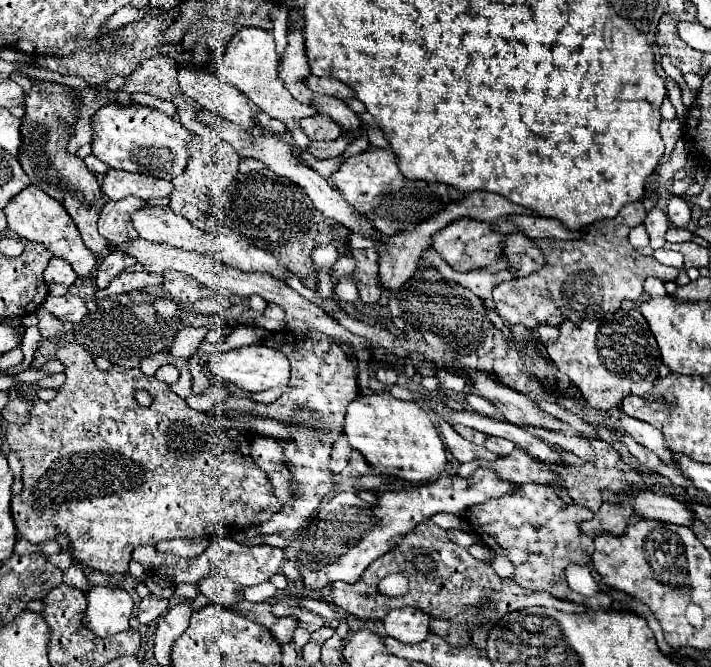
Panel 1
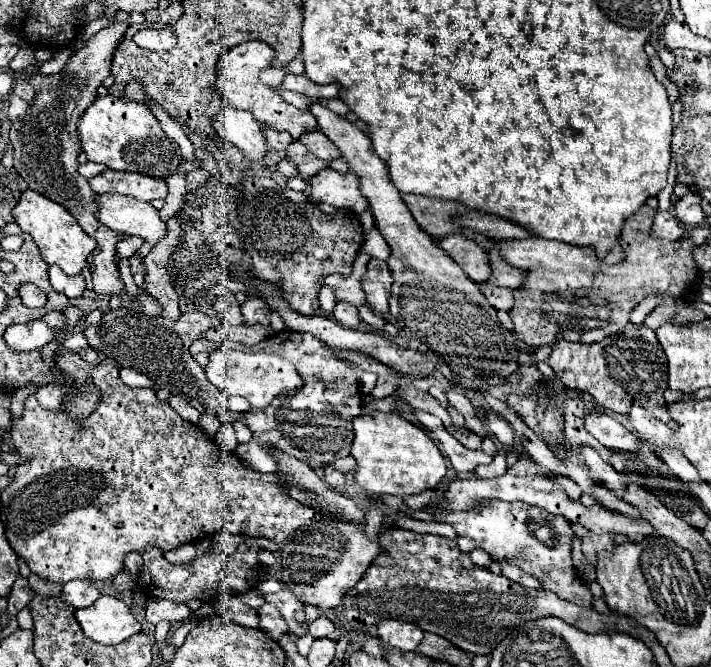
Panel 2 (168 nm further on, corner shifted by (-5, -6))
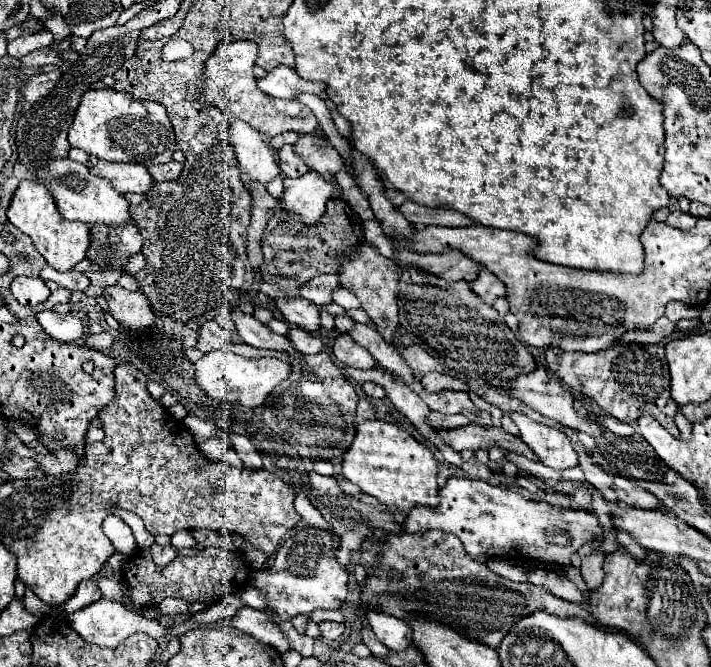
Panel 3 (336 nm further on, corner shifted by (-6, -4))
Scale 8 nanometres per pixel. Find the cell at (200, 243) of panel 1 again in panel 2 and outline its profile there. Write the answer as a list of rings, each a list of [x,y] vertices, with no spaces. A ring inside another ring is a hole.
[[[118,192],[96,194],[96,218],[106,228],[124,234],[124,236],[140,236],[144,240],[140,248],[140,256],[150,254],[154,244],[166,234],[166,224],[160,220],[158,210],[148,202],[140,202],[132,196],[124,196]]]

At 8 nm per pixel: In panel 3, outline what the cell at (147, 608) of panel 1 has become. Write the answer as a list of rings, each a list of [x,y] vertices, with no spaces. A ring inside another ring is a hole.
[[[165,598],[157,608],[161,614],[183,614],[183,612],[187,612],[189,604],[181,598]]]

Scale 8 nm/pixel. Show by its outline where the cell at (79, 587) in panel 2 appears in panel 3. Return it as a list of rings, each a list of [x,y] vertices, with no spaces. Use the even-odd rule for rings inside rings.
[[[87,580],[87,582],[81,582],[81,584],[77,586],[75,594],[73,594],[67,602],[63,602],[63,610],[65,610],[67,614],[73,614],[73,612],[77,612],[77,610],[81,610],[81,608],[85,608],[85,606],[97,602],[99,598],[101,598],[99,586],[97,586],[93,580]]]

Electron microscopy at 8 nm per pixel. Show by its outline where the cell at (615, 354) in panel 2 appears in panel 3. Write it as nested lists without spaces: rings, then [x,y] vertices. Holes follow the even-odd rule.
[[[621,342],[613,344],[609,350],[587,354],[587,352],[565,352],[561,348],[547,348],[545,362],[547,368],[571,390],[593,398],[609,416],[621,422],[635,422],[641,414],[651,414],[657,418],[663,428],[679,436],[679,430],[673,422],[677,412],[677,404],[671,400],[669,384],[669,368],[665,360],[665,344],[649,344],[649,346],[621,346]]]

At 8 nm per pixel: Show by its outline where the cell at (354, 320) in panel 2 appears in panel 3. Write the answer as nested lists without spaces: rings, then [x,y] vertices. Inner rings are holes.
[[[343,312],[343,314],[337,314],[337,316],[335,316],[335,328],[337,328],[339,332],[345,332],[345,334],[347,334],[347,332],[351,332],[353,326],[355,326],[355,320],[353,320],[349,314]]]

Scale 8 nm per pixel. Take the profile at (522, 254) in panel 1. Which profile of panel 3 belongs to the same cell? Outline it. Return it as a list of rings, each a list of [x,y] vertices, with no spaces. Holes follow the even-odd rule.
[[[485,266],[479,268],[479,278],[471,282],[471,288],[477,296],[481,296],[487,304],[493,304],[495,298],[505,296],[505,284],[493,274],[489,272]]]

